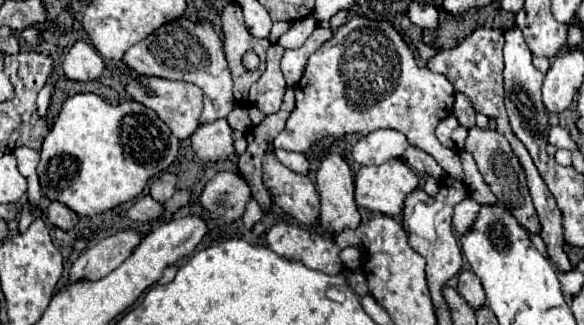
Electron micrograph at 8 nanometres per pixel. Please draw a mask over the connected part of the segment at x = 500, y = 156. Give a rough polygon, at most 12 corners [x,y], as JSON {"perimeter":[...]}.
{"perimeter":[[472,127],[468,151],[518,223],[540,233],[524,171],[496,131]]}

